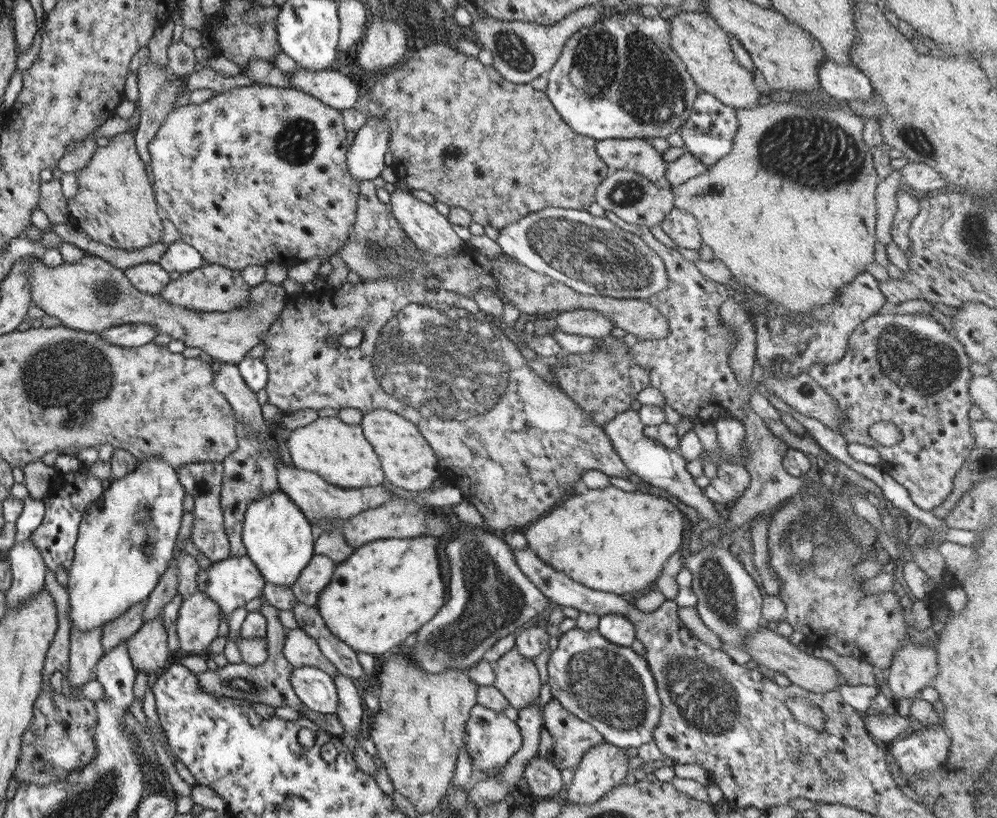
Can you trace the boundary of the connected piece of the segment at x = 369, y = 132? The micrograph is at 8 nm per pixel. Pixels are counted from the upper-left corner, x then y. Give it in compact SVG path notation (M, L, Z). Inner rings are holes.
M373 116L366 118L365 124L357 129L348 146L346 163L348 171L359 181L373 180L380 176L385 166L383 154L388 151L389 124Z

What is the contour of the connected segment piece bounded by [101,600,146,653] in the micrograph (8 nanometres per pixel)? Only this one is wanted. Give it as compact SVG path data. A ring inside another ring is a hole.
M141 600L119 613L113 620L102 626L101 646L103 653L127 640L141 626L146 600Z

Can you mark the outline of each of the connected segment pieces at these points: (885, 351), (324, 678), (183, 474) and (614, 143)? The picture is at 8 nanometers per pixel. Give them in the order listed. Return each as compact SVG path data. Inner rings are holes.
M914 313L914 314L875 314L866 318L861 324L858 324L853 332L849 333L848 343L846 344L845 354L841 360L833 364L814 364L806 370L807 373L833 400L838 404L842 418L838 424L837 430L845 438L847 443L857 443L869 448L874 447L879 454L879 466L882 472L892 477L897 484L901 485L909 494L911 502L921 511L931 511L939 506L951 493L951 479L961 469L963 463L968 458L970 450L974 447L974 438L970 433L970 421L967 417L967 411L971 408L973 401L971 400L968 389L968 378L971 376L968 366L970 362L965 354L962 344L955 338L949 336L947 330L935 321L929 314ZM874 422L889 422L894 424L901 433L901 440L892 447L877 446L875 441L868 435L868 428Z
M312 666L292 667L289 682L300 702L313 712L331 714L337 708L334 680Z
M199 462L179 466L176 470L178 482L183 491L193 497L194 507L193 525L189 539L198 548L203 556L206 556L211 562L217 562L229 557L229 541L223 531L222 510L220 509L220 486L223 480L223 467L220 463Z
M603 139L596 141L597 156L609 170L625 169L644 176L650 183L664 189L671 185L664 177L665 162L646 139Z

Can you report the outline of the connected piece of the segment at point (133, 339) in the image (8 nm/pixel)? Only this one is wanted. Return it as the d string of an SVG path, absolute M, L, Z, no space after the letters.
M123 324L103 329L97 335L121 348L137 348L151 342L157 332L151 324Z

